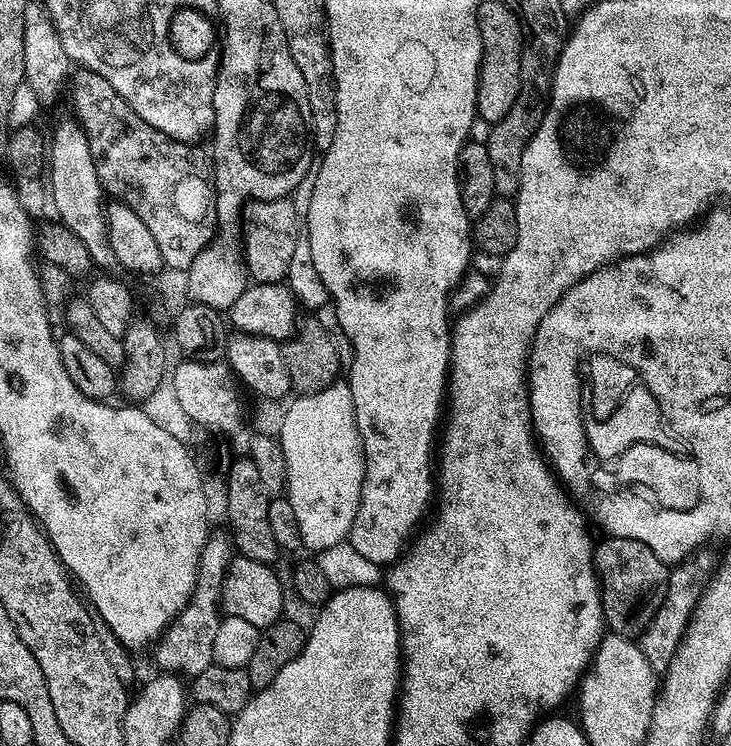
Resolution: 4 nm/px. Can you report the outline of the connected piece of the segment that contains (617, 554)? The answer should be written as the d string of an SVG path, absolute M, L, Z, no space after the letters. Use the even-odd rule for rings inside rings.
M621 536L601 539L595 549L594 559L598 565L607 623L616 627L613 629L627 630L629 633L647 629L668 594L669 565L658 559L646 542Z

